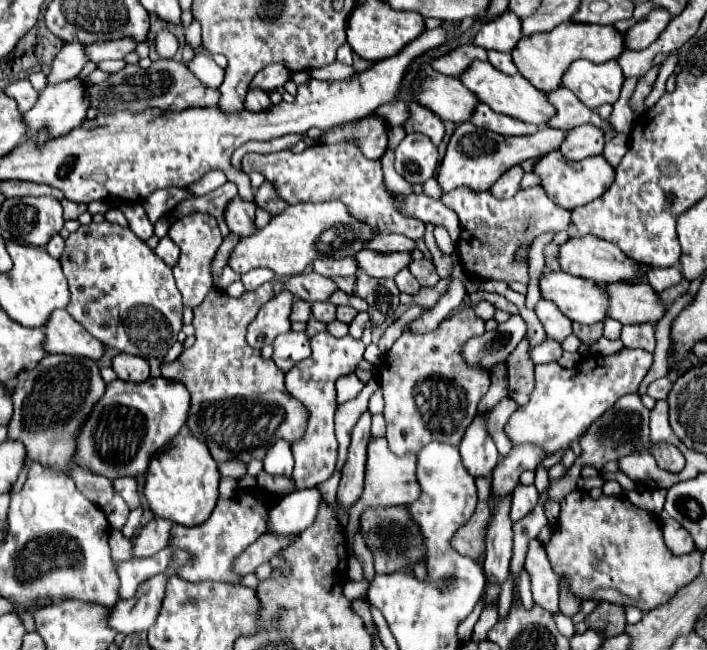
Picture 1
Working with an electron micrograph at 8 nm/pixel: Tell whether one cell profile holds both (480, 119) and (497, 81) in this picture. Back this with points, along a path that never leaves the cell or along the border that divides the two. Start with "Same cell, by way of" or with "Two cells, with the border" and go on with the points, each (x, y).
Two cells, with the border (480, 103), (488, 104), (499, 114), (506, 114), (511, 116), (511, 118), (516, 118), (521, 122), (529, 124), (536, 124), (541, 128)

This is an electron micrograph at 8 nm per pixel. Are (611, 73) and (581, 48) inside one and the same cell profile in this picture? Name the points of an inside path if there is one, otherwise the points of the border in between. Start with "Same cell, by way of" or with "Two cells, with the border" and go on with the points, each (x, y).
Two cells, with the border (562, 87), (564, 75), (573, 62), (585, 59), (589, 62), (602, 64), (603, 62), (616, 59)

